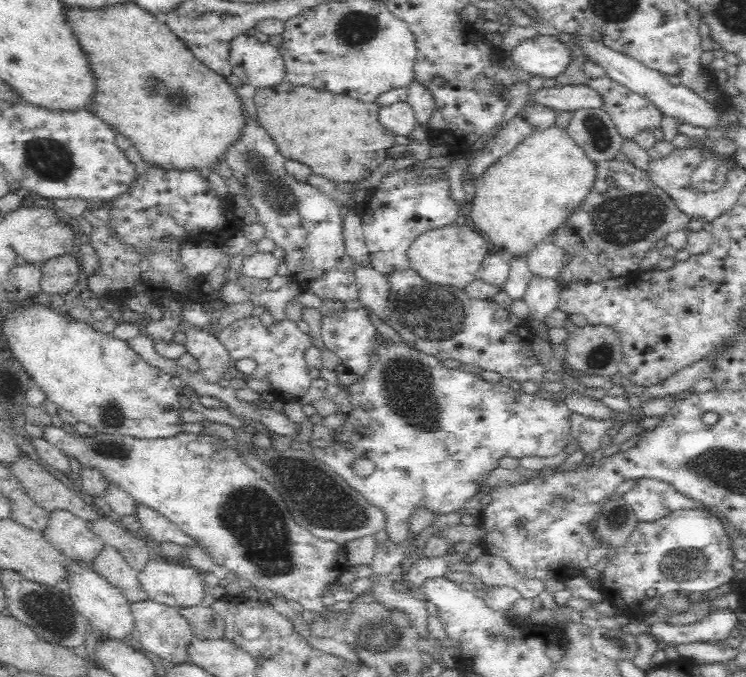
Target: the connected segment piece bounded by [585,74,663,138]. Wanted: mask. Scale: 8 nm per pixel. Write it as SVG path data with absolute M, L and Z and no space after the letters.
M607 74L599 78L588 77L585 85L604 96L602 110L610 114L616 130L623 137L633 138L639 130L660 127L662 111L651 100L618 84Z

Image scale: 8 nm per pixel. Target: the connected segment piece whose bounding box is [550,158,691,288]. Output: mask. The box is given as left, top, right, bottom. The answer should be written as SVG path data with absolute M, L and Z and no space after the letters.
M615 158L598 161L596 166L594 189L550 236L550 240L563 252L565 265L555 278L561 288L570 288L574 284L597 284L610 278L638 272L642 259L656 242L660 242L672 232L689 232L691 218L676 206L670 195L656 187L648 171L638 169L628 160L618 161Z

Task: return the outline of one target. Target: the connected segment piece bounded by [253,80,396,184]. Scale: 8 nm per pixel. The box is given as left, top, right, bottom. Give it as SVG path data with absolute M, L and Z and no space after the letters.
M285 80L272 88L257 89L253 100L260 123L276 141L282 155L307 164L313 174L319 174L336 184L344 184L344 180L336 180L336 170L342 172L342 168L348 164L344 156L354 152L388 150L396 145L396 133L380 123L379 104L359 100L354 102L346 95L332 94Z

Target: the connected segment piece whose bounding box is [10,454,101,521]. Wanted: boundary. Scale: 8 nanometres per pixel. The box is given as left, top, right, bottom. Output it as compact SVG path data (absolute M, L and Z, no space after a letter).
M21 454L20 458L10 463L10 471L21 482L30 498L48 512L69 510L85 521L101 516L101 512L87 497L68 488L37 459Z

